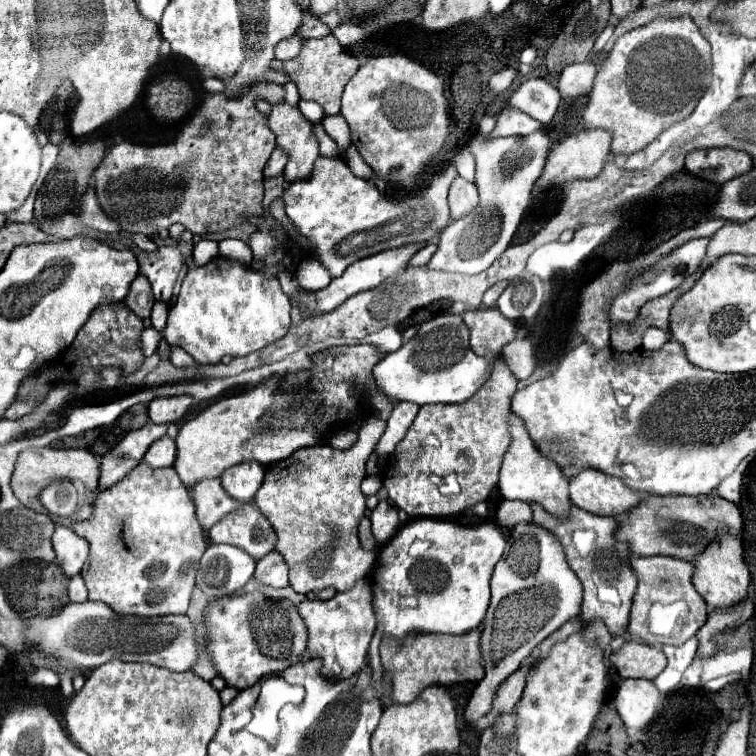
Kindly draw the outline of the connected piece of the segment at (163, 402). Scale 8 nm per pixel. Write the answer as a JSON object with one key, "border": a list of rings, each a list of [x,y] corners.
{"border":[[[189,395],[181,397],[157,397],[149,403],[149,419],[153,423],[175,423],[179,421],[191,405]]]}

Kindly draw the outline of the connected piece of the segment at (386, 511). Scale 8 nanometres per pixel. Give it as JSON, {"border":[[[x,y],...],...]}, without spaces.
{"border":[[[379,501],[379,505],[371,511],[371,527],[373,537],[379,545],[385,545],[397,531],[399,531],[399,517],[397,509],[391,507],[389,501]]]}

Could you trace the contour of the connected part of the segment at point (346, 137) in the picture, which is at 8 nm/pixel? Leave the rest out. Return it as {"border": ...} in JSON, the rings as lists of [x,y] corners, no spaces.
{"border":[[[341,115],[325,117],[325,119],[323,119],[323,127],[325,127],[325,133],[327,133],[333,141],[337,141],[341,147],[349,147],[349,143],[351,143],[351,133],[349,133],[347,121],[345,121]]]}

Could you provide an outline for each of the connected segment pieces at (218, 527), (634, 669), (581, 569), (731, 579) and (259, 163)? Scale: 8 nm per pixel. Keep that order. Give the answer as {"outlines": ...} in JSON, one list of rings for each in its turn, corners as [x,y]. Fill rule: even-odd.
{"outlines":[[[[253,503],[241,505],[237,511],[225,515],[209,529],[211,543],[227,543],[241,547],[257,561],[263,559],[267,553],[275,551],[275,537],[277,535],[269,519],[265,519]]],[[[625,641],[623,647],[611,653],[609,661],[617,667],[621,677],[655,679],[667,665],[661,649],[637,641]]],[[[531,503],[531,507],[533,507],[533,523],[545,527],[547,531],[551,531],[561,541],[569,567],[575,571],[575,575],[583,583],[581,619],[583,621],[601,619],[607,625],[611,635],[623,635],[625,629],[627,629],[629,609],[631,609],[633,593],[637,589],[637,579],[635,579],[635,575],[629,567],[627,543],[615,543],[615,537],[613,537],[615,529],[617,529],[615,517],[599,517],[599,515],[587,513],[579,507],[573,507],[569,519],[557,519],[557,517],[545,513],[541,509],[541,505],[537,505],[537,503]],[[601,583],[607,585],[607,587],[613,587],[617,591],[619,601],[621,601],[619,605],[599,601],[597,593],[599,593]]],[[[721,535],[721,539],[709,543],[705,553],[697,555],[697,559],[691,563],[693,563],[693,585],[697,587],[697,593],[707,601],[707,605],[729,607],[747,595],[749,567],[743,557],[743,543],[739,535]]],[[[277,83],[259,85],[253,93],[239,99],[229,99],[223,93],[207,93],[195,115],[181,127],[179,135],[165,145],[135,145],[123,141],[109,149],[101,165],[93,173],[95,193],[103,211],[117,219],[121,229],[155,237],[161,229],[173,223],[185,225],[191,233],[213,233],[237,227],[247,217],[263,215],[263,167],[275,149],[275,135],[269,131],[267,117],[261,115],[253,101],[265,97],[271,105],[285,101],[285,89]]]]}

